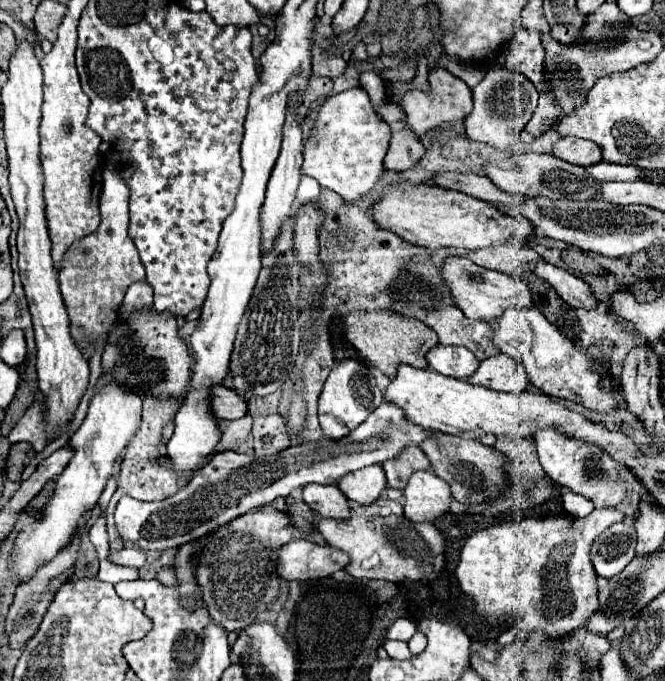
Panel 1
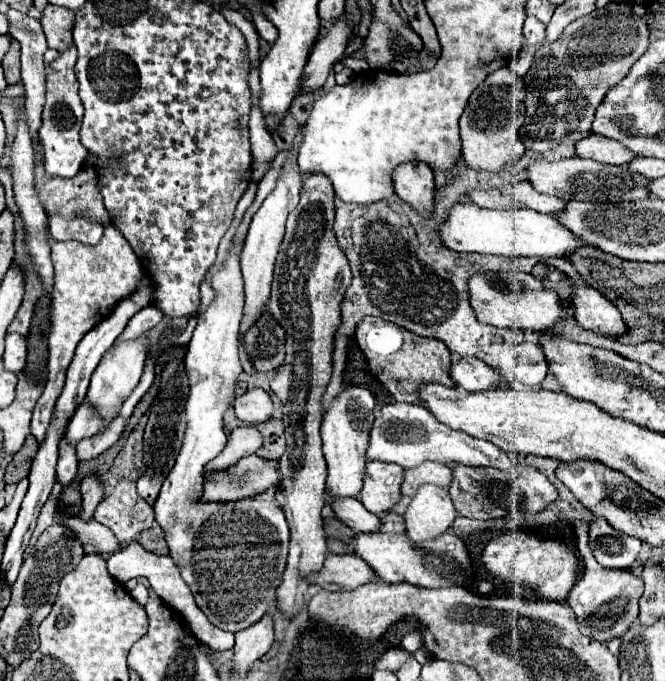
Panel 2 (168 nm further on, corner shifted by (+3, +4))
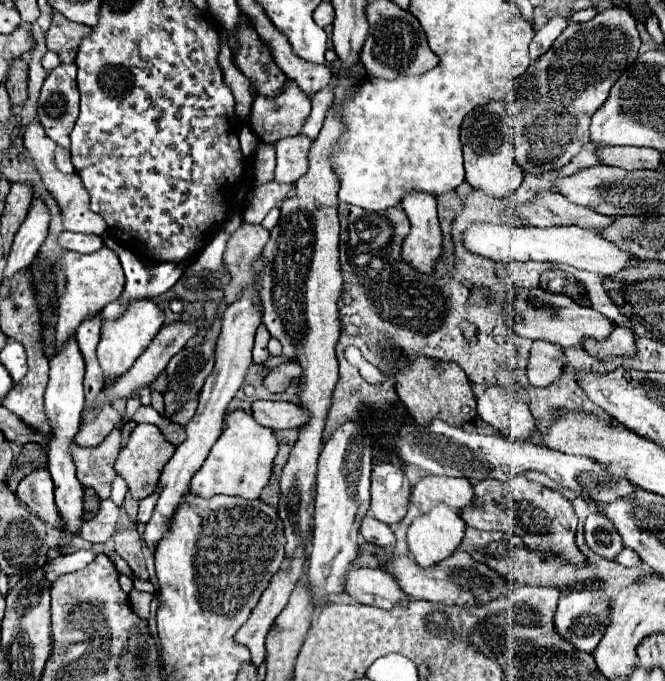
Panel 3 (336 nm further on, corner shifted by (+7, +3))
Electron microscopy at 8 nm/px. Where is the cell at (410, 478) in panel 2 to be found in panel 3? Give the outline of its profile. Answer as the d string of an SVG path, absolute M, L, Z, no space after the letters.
M424 476L414 488L410 502L420 510L428 510L432 502L444 502L452 510L460 510L464 504L474 502L472 484L464 478L450 478L450 476Z

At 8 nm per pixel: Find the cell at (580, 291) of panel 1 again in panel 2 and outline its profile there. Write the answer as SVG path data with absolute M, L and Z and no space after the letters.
M576 285L572 303L576 307L576 321L582 329L606 337L620 337L626 333L626 323L622 321L620 311L596 289Z

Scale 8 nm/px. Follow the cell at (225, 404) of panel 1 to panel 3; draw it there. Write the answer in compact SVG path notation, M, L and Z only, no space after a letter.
M254 400L252 416L260 426L266 428L300 428L304 424L304 410L292 402L274 400Z

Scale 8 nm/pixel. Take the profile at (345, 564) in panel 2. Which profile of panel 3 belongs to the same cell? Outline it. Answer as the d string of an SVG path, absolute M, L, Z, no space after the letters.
M352 568L344 578L344 596L360 604L388 608L392 602L406 600L406 594L392 582L382 568Z

